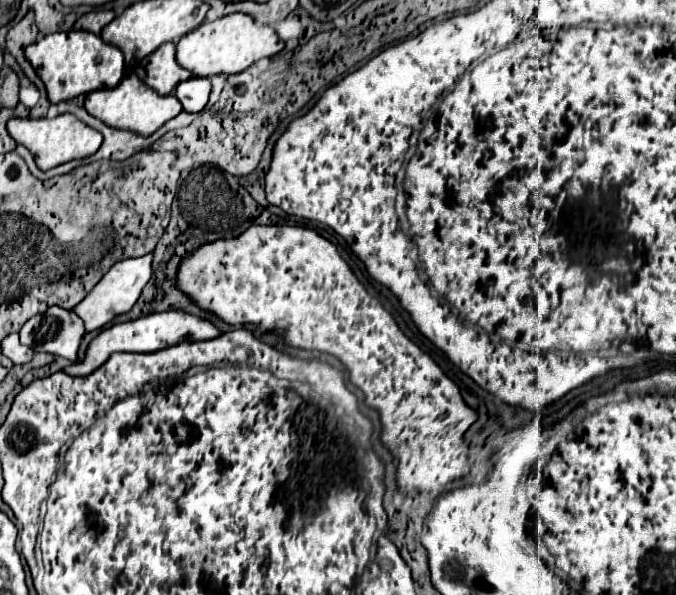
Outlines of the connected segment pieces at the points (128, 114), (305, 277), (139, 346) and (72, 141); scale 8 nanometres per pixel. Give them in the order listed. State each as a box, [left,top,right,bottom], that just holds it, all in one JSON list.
[[84,74,182,136],[180,226,476,490],[64,310,222,376],[8,114,102,170]]

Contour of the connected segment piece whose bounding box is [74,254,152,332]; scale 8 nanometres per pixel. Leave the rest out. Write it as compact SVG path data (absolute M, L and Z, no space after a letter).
M152 254L140 256L140 258L128 258L122 262L116 262L100 280L98 286L94 286L92 294L88 294L88 298L84 298L78 306L74 306L76 314L80 314L80 318L84 320L84 326L88 332L98 330L102 326L106 326L108 322L112 322L118 314L126 314L132 310L132 306L138 302L144 286L152 280Z

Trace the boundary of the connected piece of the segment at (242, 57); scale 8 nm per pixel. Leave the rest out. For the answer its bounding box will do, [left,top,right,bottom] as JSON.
[176,14,284,76]

